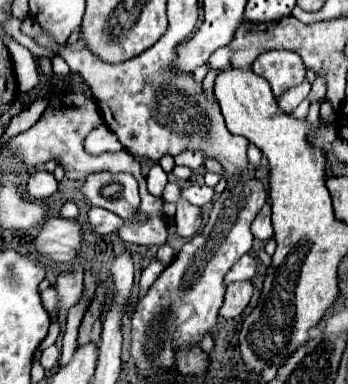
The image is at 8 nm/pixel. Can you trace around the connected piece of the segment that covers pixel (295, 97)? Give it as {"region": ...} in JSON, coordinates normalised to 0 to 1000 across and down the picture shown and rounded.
{"region":[[[876,208],[871,219],[859,219],[859,224],[848,224],[848,229],[836,229],[836,234],[825,234],[802,260],[813,266],[819,260],[819,292],[825,297],[836,297],[876,255],[882,255],[882,245],[888,245],[888,234],[894,234],[894,219]]]}

